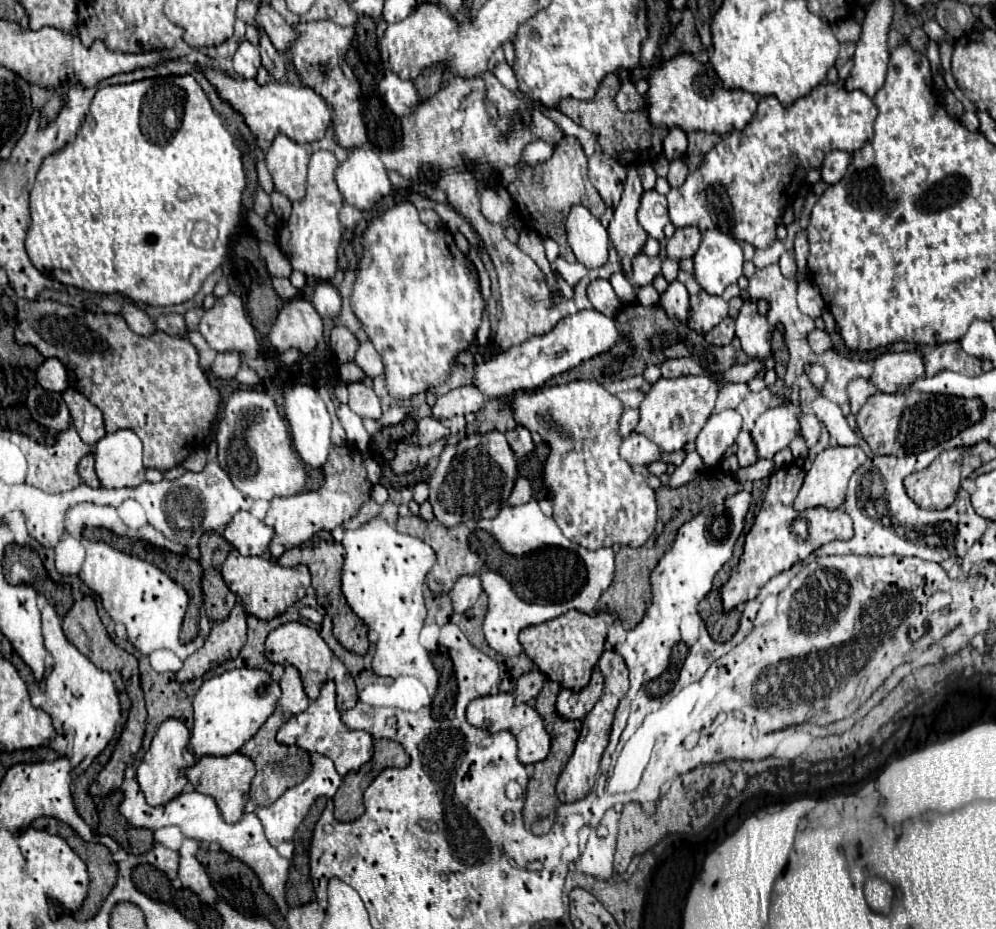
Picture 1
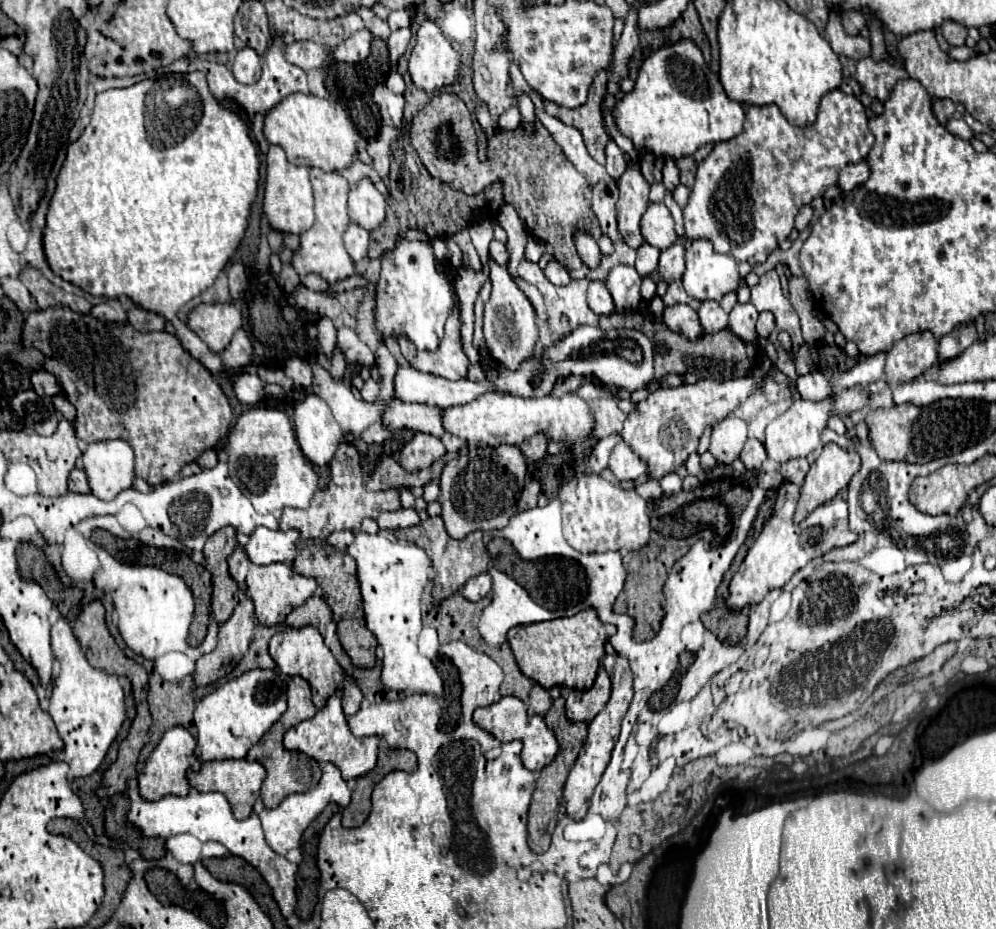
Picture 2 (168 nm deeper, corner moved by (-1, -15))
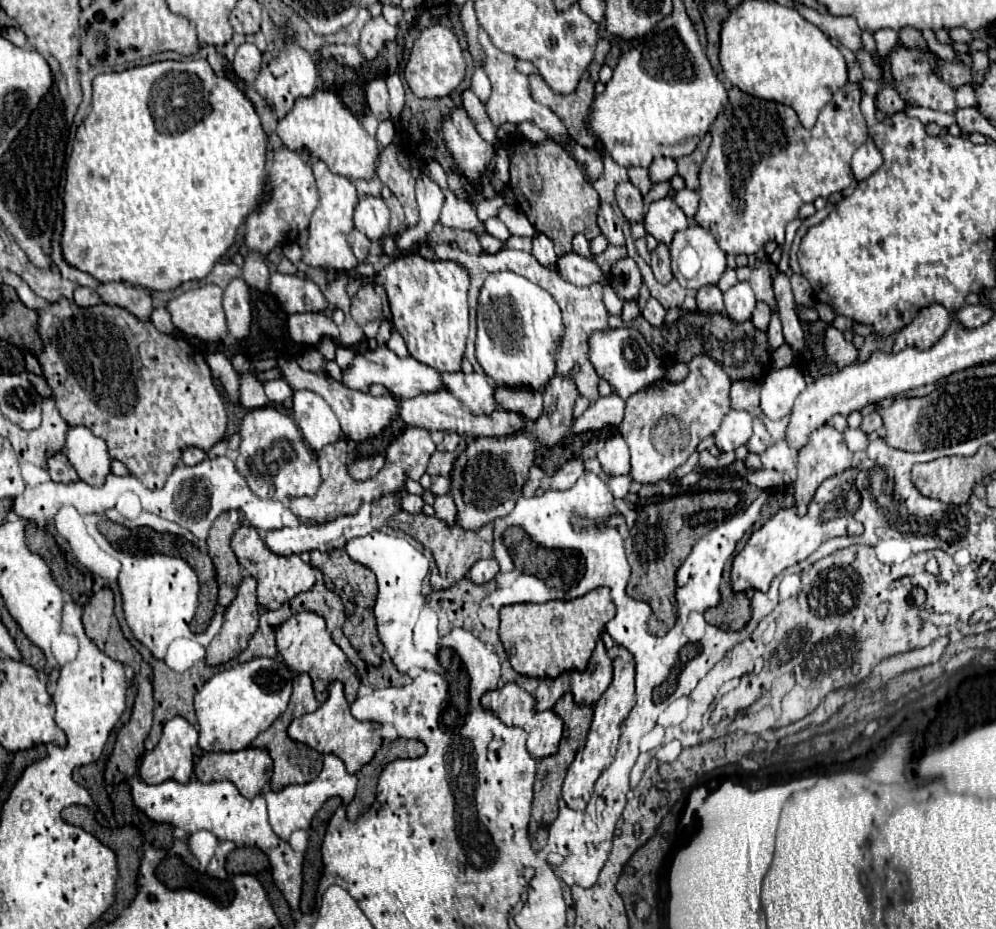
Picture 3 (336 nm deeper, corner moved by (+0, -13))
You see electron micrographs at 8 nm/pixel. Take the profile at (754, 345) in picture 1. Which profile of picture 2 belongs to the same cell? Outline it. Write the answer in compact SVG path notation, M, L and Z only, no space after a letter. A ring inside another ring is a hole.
M746 302L746 304L736 304L734 308L732 308L732 312L730 312L730 318L728 318L728 326L730 326L730 330L738 336L738 338L742 338L744 342L752 342L752 344L756 344L760 350L764 350L764 346L766 346L766 340L764 338L758 338L758 334L756 334L756 320L758 320L758 312L756 312L756 308L754 308L754 304L752 302Z

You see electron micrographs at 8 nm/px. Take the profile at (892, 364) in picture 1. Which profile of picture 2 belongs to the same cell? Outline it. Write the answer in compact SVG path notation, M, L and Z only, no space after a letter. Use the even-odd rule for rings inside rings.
M916 332L888 352L886 358L886 382L890 386L910 382L928 372L938 362L938 340L932 332Z

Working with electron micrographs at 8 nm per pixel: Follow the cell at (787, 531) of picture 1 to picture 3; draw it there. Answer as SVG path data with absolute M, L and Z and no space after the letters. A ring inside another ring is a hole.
M849 468L833 478L827 478L815 492L809 512L799 518L795 508L779 510L771 520L767 520L759 530L755 530L745 544L745 548L735 556L731 570L731 586L735 592L759 590L767 592L771 580L783 572L787 566L803 562L811 552L815 552L827 538L837 536L859 536L863 534L861 522L857 522L851 514L849 506L859 506L859 494L855 490L857 470Z

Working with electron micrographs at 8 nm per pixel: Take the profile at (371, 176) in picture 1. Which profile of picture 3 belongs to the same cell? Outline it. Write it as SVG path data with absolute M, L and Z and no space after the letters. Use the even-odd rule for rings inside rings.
M363 196L355 206L355 228L361 230L369 240L383 238L389 228L389 208L383 198Z

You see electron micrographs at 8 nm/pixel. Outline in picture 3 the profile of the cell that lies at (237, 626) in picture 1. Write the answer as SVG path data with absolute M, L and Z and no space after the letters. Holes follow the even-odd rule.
M243 578L237 598L227 606L225 620L219 636L213 638L213 642L207 648L205 664L207 666L219 666L227 664L235 656L239 656L245 648L253 632L259 624L259 606L255 598L255 580Z

